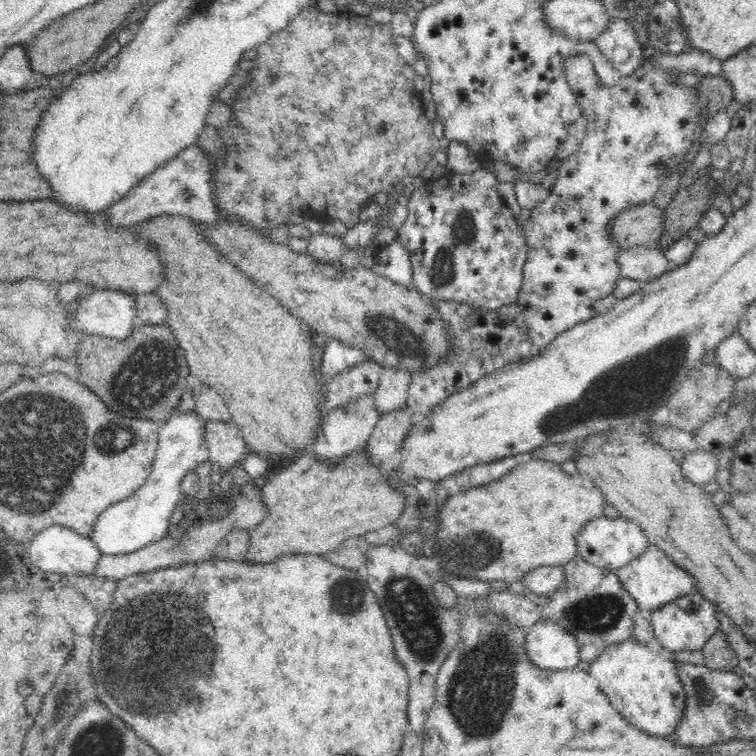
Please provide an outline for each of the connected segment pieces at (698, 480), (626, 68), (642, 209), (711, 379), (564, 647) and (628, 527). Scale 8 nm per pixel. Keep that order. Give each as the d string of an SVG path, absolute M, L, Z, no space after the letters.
M698 449L684 455L680 460L684 477L694 484L703 486L716 480L718 476L718 455Z
M612 19L601 33L595 44L607 61L620 71L621 76L632 74L644 60L644 51L632 25L627 19Z
M650 201L618 213L609 222L612 243L618 244L621 250L644 244L657 246L665 232L663 211Z
M699 363L687 372L687 378L678 385L666 406L670 409L668 422L680 430L693 433L715 414L718 404L732 396L737 378L732 377L719 364Z
M541 619L526 634L526 651L532 663L542 669L562 670L580 662L578 641L552 619Z
M600 517L586 523L576 535L578 554L586 561L611 571L617 571L636 560L649 546L640 525L624 518Z

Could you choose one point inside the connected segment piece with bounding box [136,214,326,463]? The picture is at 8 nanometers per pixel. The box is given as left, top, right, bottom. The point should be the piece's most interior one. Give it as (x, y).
(223, 323)

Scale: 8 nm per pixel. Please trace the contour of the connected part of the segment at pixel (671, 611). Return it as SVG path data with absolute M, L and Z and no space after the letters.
M697 591L675 598L667 605L653 610L650 622L654 637L672 653L682 649L702 649L707 640L719 629L716 608Z

